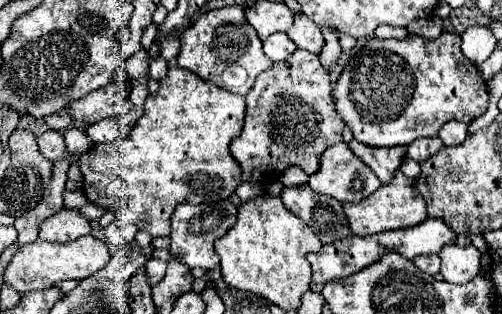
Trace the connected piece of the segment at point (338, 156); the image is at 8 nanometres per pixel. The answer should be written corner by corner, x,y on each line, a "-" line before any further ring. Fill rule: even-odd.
338,143
328,147
322,157
320,157
320,167
314,175
310,175
308,185
312,187
312,191
322,193
322,195
330,195
334,199
338,199
340,203
358,203
360,199
372,195
382,183
378,181
378,177
372,173
372,169
362,163
346,143

